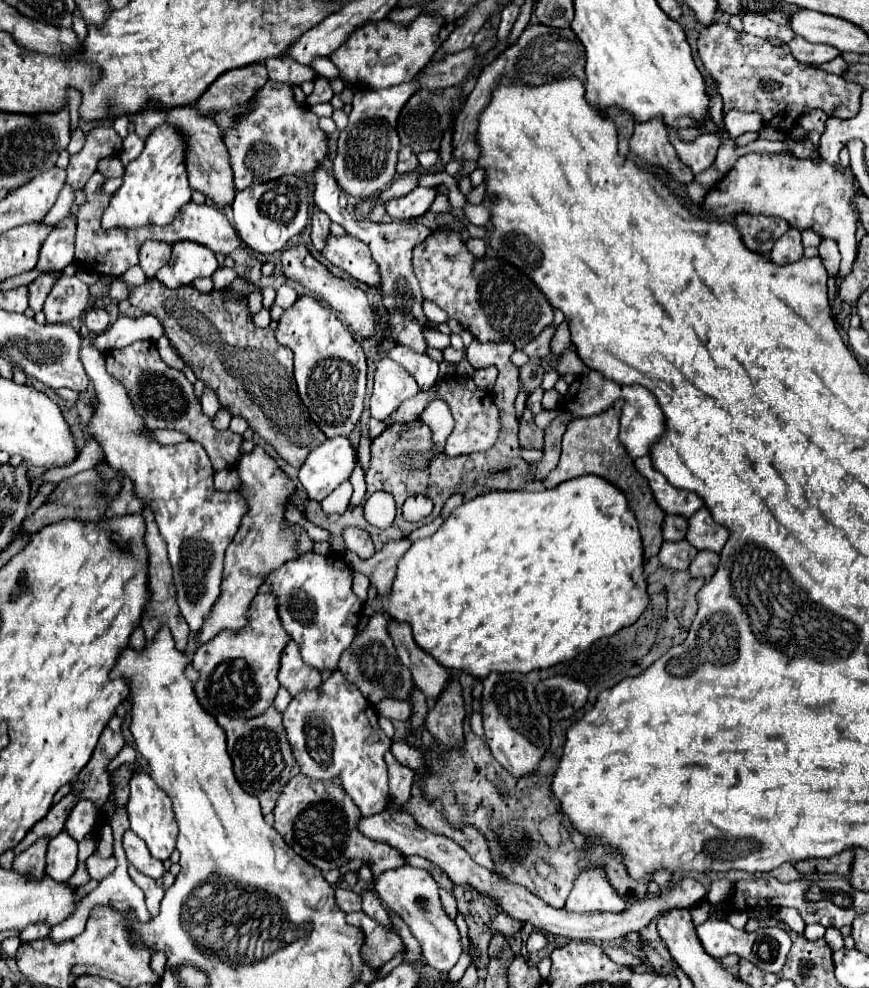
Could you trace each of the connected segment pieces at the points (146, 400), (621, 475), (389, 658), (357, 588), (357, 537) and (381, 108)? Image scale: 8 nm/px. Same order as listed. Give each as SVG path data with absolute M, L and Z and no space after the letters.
M135 341L123 349L115 349L107 353L107 371L117 377L129 391L135 409L145 419L149 429L177 429L187 433L193 441L201 443L211 457L215 471L231 467L239 461L239 445L243 437L233 431L217 431L211 425L211 419L203 415L201 403L193 393L193 385L187 381L183 371L165 365L157 353L153 341Z
M615 401L607 411L593 415L593 417L581 417L573 419L563 435L563 451L559 465L549 473L549 477L543 481L547 489L557 487L563 481L581 477L581 475L599 475L613 483L617 489L623 491L623 495L629 501L631 511L635 513L635 519L639 523L639 533L643 539L643 559L649 561L653 555L659 553L663 537L661 537L661 523L665 519L665 513L659 509L659 505L653 499L653 493L643 479L643 475L637 473L633 467L633 459L627 455L619 441L619 417L621 417L623 401Z
M373 615L369 623L363 627L363 631L355 635L355 641L351 643L351 647L343 651L343 657L339 659L337 669L347 677L347 681L355 683L355 687L363 693L363 697L367 697L367 701L371 701L371 705L377 705L385 697L409 701L415 689L411 671L403 667L397 657L397 651L387 631L387 617L383 615Z
M353 571L353 592L358 596L358 598L365 602L367 600L368 587L370 585L370 580L367 576L362 575L357 571Z
M347 527L343 531L343 539L345 539L345 545L349 547L349 551L357 553L361 559L369 559L375 549L373 549L373 541L369 537L367 531L363 529L357 529L357 527Z
M401 83L391 89L379 91L355 91L353 111L349 115L349 125L341 131L337 141L337 157L333 159L333 175L339 187L357 199L367 199L393 183L397 151L401 147L397 135L397 117L409 97L417 91L417 83Z

